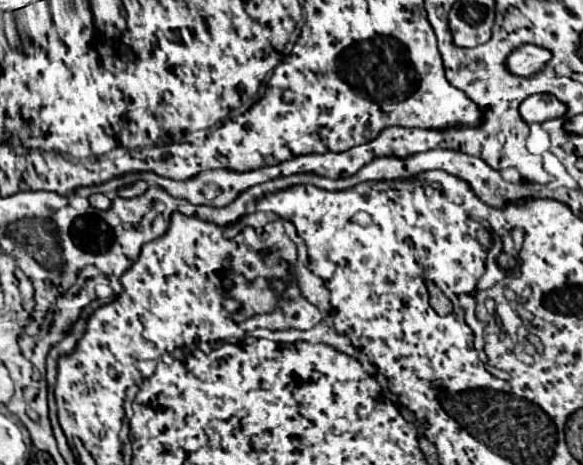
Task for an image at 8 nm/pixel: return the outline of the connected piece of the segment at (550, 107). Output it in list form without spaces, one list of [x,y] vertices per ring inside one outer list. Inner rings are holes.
[[[540,93],[534,97],[528,97],[522,105],[520,105],[520,115],[526,123],[542,123],[548,119],[556,119],[556,117],[564,117],[566,115],[566,105],[562,105],[562,101],[558,101],[556,97],[550,97],[550,93]]]

